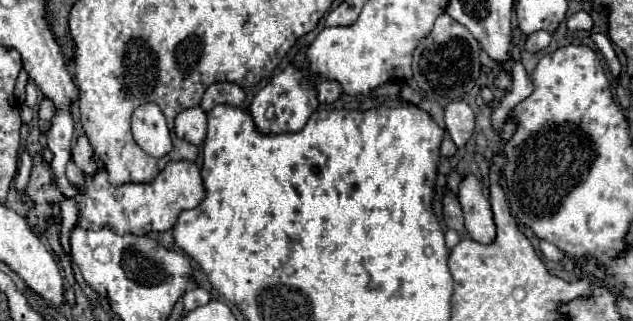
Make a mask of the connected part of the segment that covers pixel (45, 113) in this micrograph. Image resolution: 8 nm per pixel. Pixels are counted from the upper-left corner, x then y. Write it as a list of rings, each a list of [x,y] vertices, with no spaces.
[[[43,98],[41,106],[39,106],[39,118],[41,118],[41,130],[43,130],[43,132],[49,130],[49,120],[51,120],[51,116],[53,116],[53,112],[55,112],[55,106],[51,104],[51,100]]]

